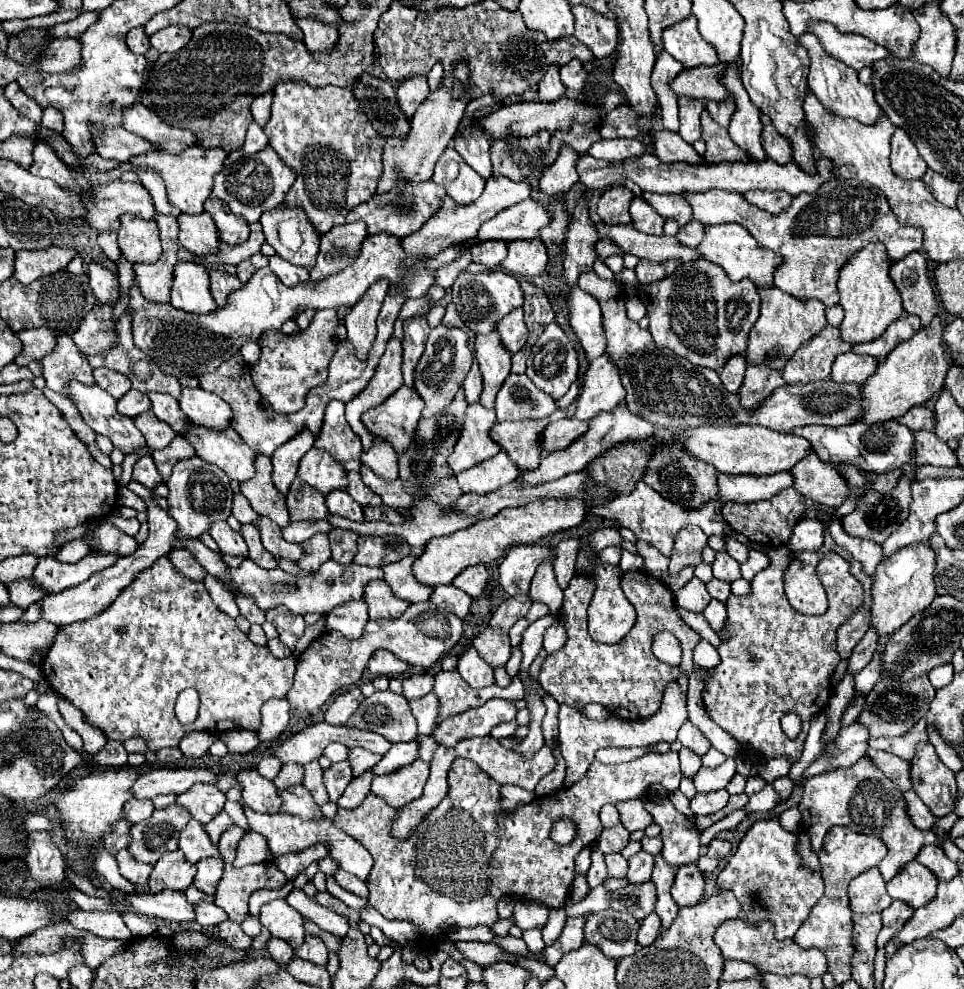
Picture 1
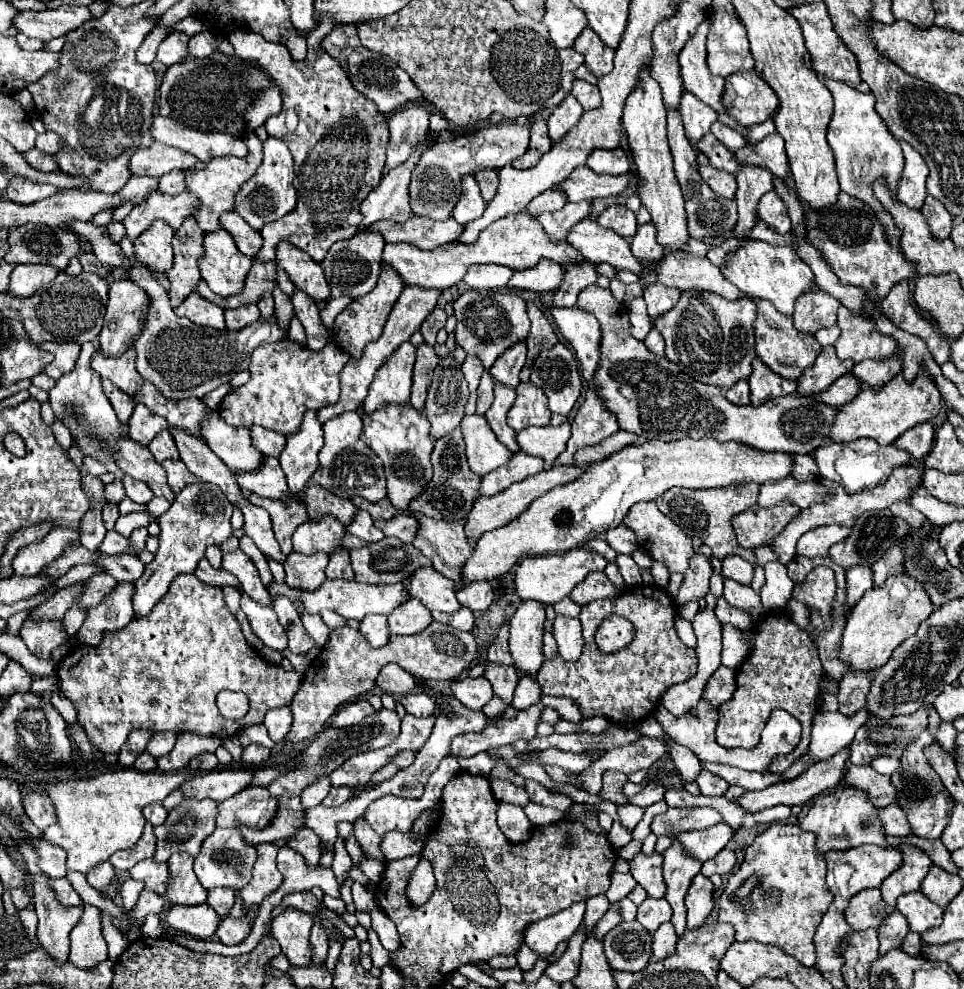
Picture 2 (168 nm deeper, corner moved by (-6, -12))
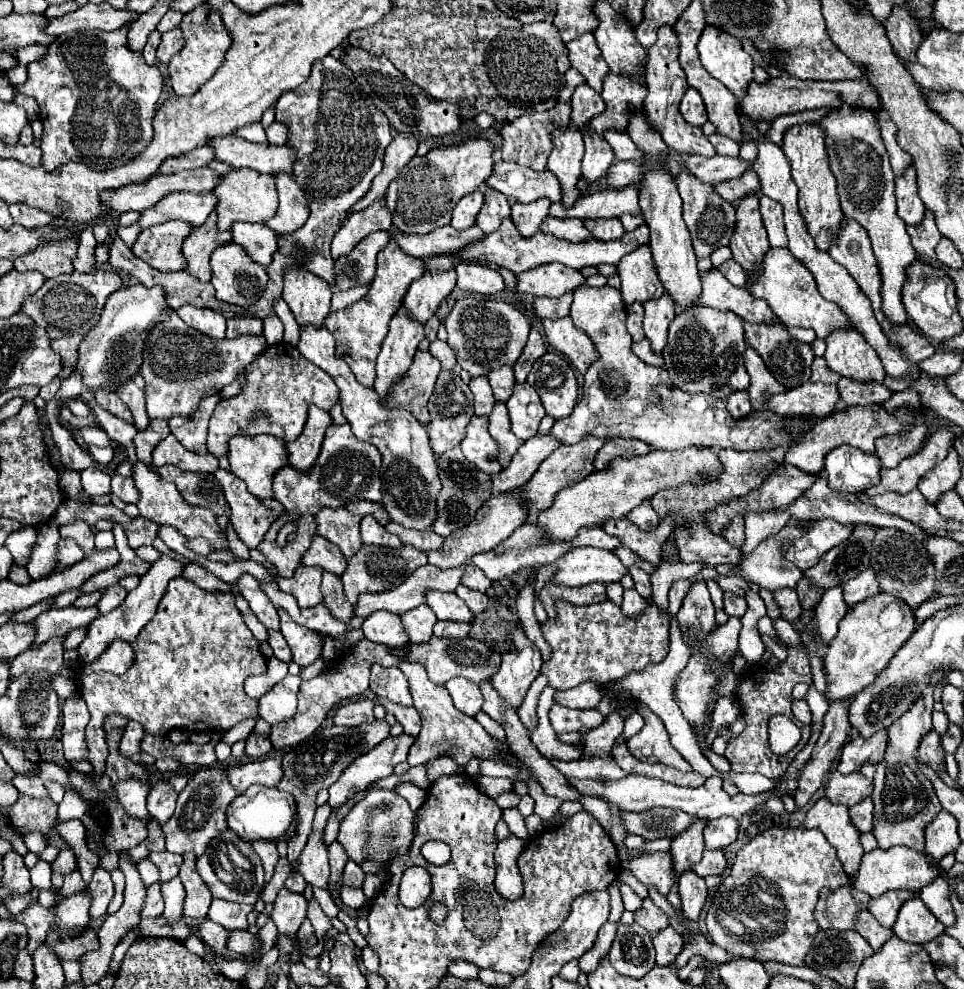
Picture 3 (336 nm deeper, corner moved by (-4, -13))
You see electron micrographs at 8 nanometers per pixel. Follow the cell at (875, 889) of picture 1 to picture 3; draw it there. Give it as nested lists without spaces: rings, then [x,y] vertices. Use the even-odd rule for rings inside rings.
[[[853,886],[821,890],[819,902],[815,906],[817,924],[825,930],[853,930],[857,914],[867,908],[869,898],[869,894],[857,892]]]

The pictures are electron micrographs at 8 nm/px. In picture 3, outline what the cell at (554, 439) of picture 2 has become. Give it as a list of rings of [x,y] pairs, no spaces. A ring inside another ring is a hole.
[[[579,286],[575,290],[575,300],[571,304],[571,314],[573,322],[577,324],[577,328],[581,328],[583,332],[589,334],[589,338],[593,340],[597,352],[599,352],[599,360],[595,360],[589,366],[589,372],[585,372],[585,384],[583,384],[583,398],[581,402],[573,408],[573,412],[567,418],[561,418],[555,422],[555,426],[551,428],[549,436],[557,438],[563,446],[571,446],[577,444],[585,434],[595,434],[601,436],[605,440],[609,438],[637,438],[643,440],[645,444],[649,444],[653,450],[663,448],[663,450],[681,450],[685,446],[713,446],[713,448],[735,448],[735,450],[773,450],[773,448],[791,448],[795,444],[799,444],[803,440],[803,436],[811,430],[811,418],[809,416],[799,416],[799,418],[787,418],[781,416],[773,410],[757,410],[751,412],[745,418],[733,418],[727,414],[725,408],[717,408],[717,404],[725,404],[715,396],[709,394],[689,394],[681,388],[677,388],[673,384],[673,380],[669,378],[669,372],[665,368],[657,368],[657,366],[649,366],[645,364],[639,356],[635,356],[635,352],[631,350],[631,334],[625,328],[625,304],[621,298],[621,292],[611,288],[611,286],[603,286],[603,288],[593,288],[593,286]]]

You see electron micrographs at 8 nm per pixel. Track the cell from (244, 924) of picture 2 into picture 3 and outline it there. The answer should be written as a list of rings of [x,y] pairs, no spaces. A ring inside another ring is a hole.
[[[233,930],[227,938],[227,950],[233,954],[251,954],[257,948],[257,938],[249,930]]]

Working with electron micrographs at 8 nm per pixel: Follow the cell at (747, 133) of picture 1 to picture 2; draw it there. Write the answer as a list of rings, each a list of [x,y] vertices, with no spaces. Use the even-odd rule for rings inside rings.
[[[741,167],[737,171],[737,209],[739,219],[735,225],[735,237],[741,241],[749,239],[749,231],[755,227],[757,221],[757,203],[759,199],[773,189],[773,175],[767,169],[759,167]]]

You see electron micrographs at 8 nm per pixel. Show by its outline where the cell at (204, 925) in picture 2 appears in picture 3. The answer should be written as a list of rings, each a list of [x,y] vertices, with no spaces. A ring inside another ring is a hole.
[[[205,918],[197,932],[195,932],[213,952],[217,952],[219,956],[225,954],[225,942],[227,942],[227,936],[229,936],[229,930],[225,930],[221,924],[217,922],[211,922],[209,918]]]

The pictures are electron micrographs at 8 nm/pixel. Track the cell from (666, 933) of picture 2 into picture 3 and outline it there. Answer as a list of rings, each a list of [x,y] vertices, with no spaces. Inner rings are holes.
[[[667,926],[665,930],[657,932],[657,936],[653,938],[653,946],[655,946],[655,952],[657,952],[657,964],[669,966],[669,964],[675,962],[677,954],[683,948],[683,936],[675,928]]]

